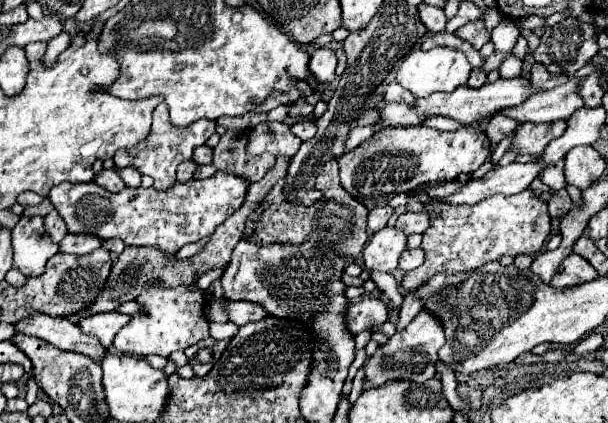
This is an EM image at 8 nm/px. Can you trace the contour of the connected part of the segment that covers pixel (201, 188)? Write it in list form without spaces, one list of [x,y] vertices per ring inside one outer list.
[[[218,171],[208,179],[192,179],[184,185],[176,183],[168,191],[126,187],[120,193],[108,193],[92,181],[84,185],[60,183],[52,187],[48,197],[64,217],[68,233],[92,233],[102,239],[118,237],[126,245],[156,245],[168,253],[176,253],[188,243],[210,237],[214,229],[244,203],[248,187],[248,179]]]

